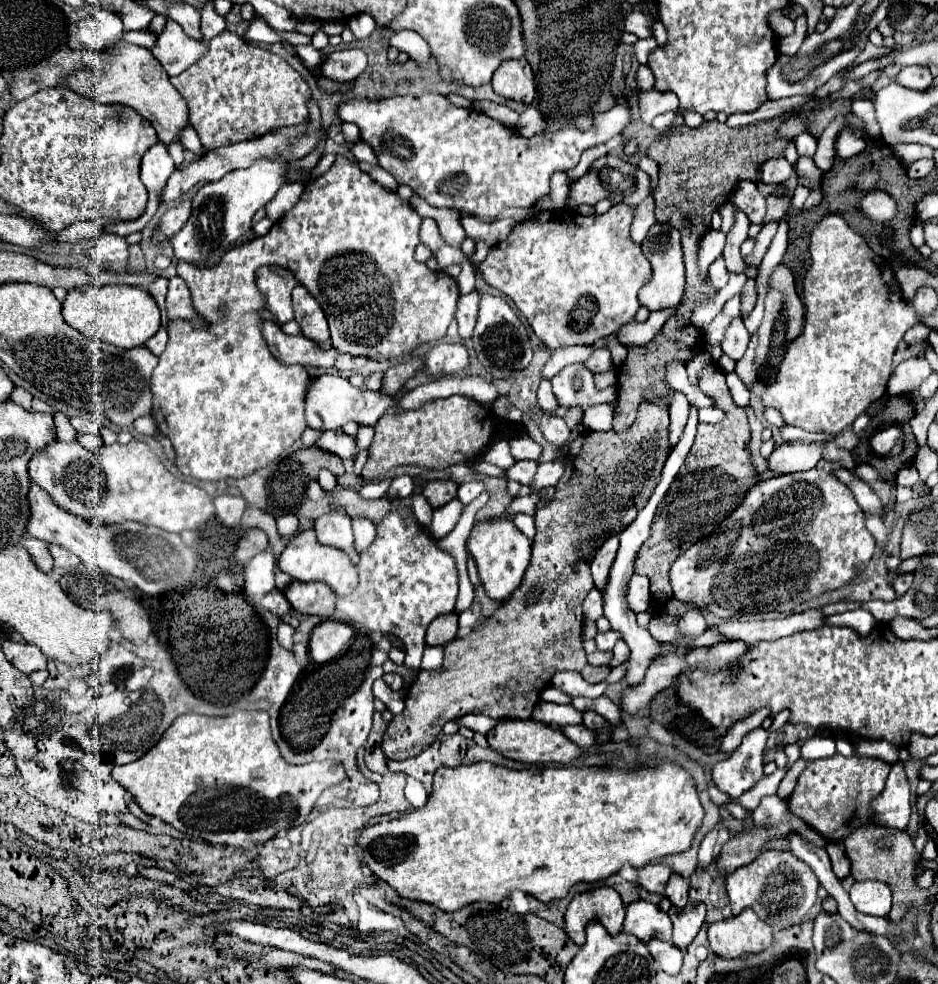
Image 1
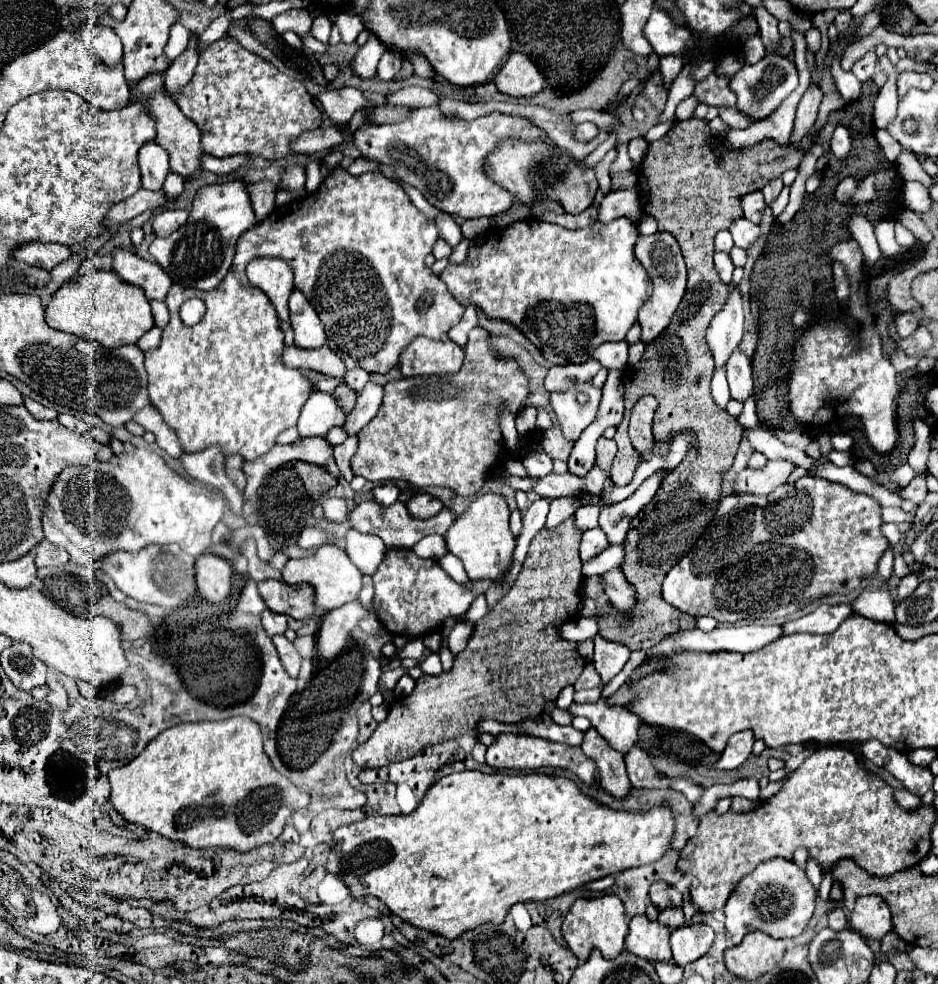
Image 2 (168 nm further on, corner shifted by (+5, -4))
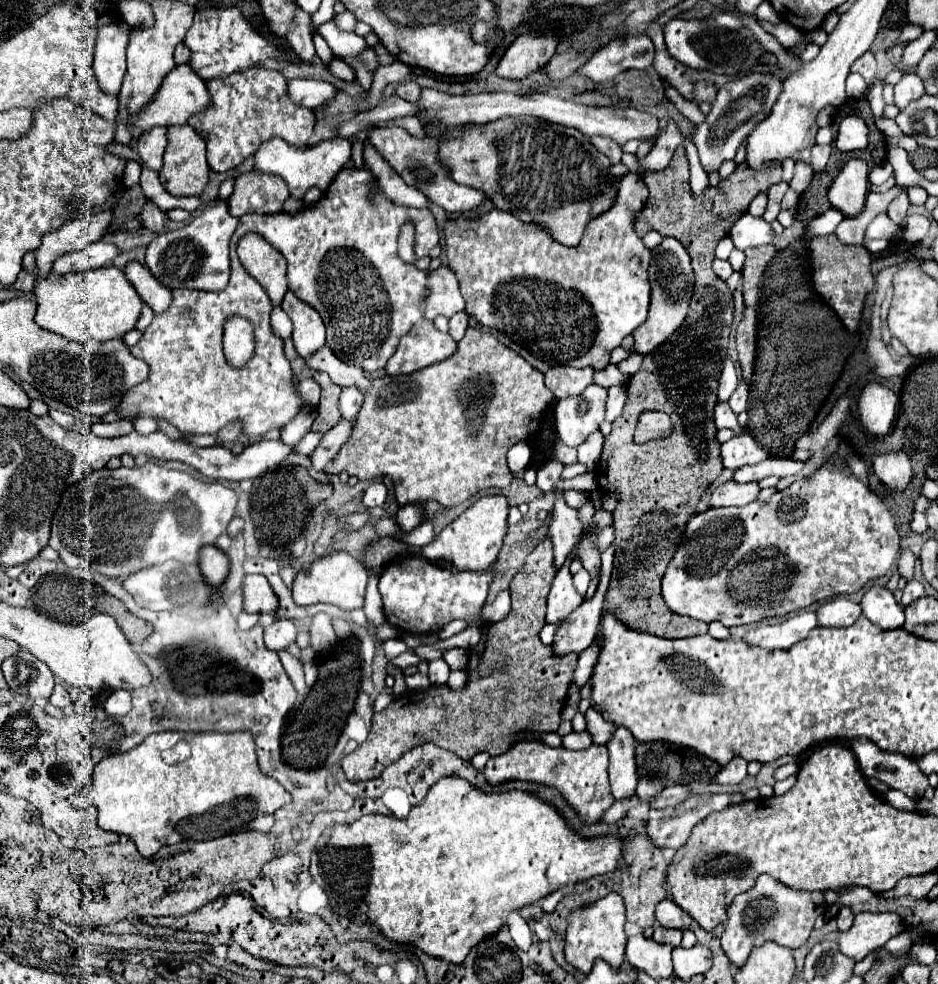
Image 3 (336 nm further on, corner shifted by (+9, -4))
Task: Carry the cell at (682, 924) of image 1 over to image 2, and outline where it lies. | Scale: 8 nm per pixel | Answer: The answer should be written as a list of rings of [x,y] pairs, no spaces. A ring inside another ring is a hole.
[[[685,924],[681,930],[671,930],[671,950],[673,950],[673,962],[679,966],[687,966],[689,962],[701,958],[715,934],[707,924]]]

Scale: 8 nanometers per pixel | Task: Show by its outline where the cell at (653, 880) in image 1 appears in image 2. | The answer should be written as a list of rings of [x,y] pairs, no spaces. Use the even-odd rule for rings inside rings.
[[[653,882],[649,890],[649,898],[657,908],[681,906],[681,892],[677,892],[673,886],[667,886],[665,882]]]

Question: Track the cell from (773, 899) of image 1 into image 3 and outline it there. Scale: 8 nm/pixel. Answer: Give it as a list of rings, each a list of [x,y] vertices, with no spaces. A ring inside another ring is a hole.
[[[763,874],[759,876],[751,890],[739,894],[729,906],[727,910],[729,922],[721,936],[723,952],[727,954],[729,962],[735,968],[741,968],[747,962],[751,950],[755,946],[761,946],[763,942],[777,942],[779,946],[785,946],[789,950],[801,948],[807,942],[815,920],[821,916],[823,904],[825,904],[823,892],[793,890],[777,882],[775,878]]]

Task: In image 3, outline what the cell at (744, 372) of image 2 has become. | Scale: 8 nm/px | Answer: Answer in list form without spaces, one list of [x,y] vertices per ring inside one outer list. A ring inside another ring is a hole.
[[[741,380],[739,386],[737,386],[737,390],[735,390],[735,394],[733,394],[731,400],[729,400],[729,406],[731,406],[731,410],[733,410],[735,414],[741,414],[741,412],[747,410],[747,394],[749,394],[747,384]]]

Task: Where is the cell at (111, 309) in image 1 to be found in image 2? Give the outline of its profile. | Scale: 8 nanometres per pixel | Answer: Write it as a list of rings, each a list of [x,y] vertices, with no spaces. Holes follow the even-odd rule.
[[[93,270],[65,282],[53,294],[45,312],[45,320],[55,330],[95,340],[105,348],[137,344],[137,340],[155,326],[149,300],[145,298],[143,290],[119,280],[111,270]]]

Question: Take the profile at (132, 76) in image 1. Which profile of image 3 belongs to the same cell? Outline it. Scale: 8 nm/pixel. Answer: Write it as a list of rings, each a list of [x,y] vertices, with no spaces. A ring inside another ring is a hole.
[[[169,126],[169,144],[165,150],[165,164],[159,172],[159,180],[165,190],[173,196],[199,196],[209,180],[209,166],[205,160],[205,142],[203,138],[189,126]]]

